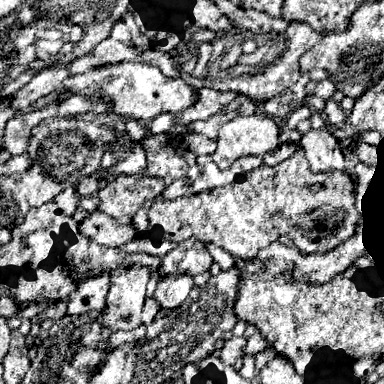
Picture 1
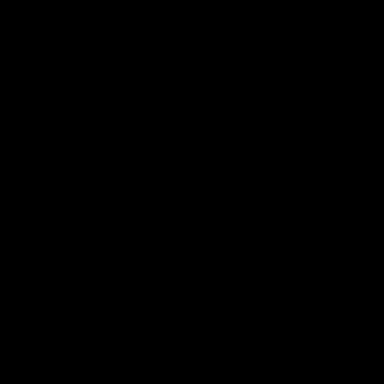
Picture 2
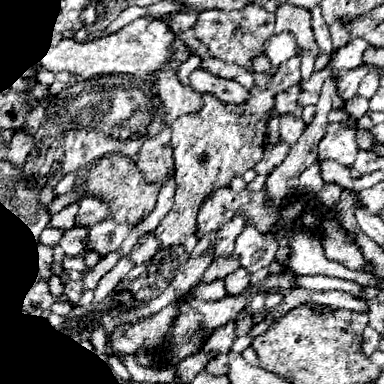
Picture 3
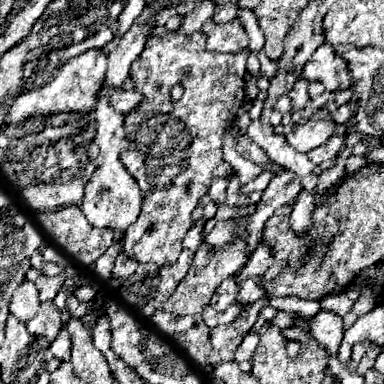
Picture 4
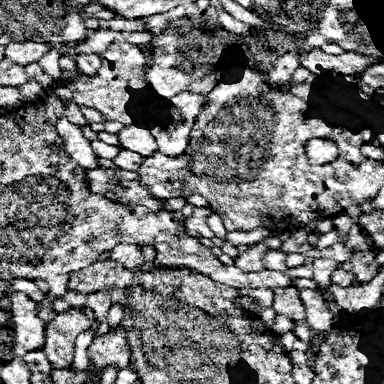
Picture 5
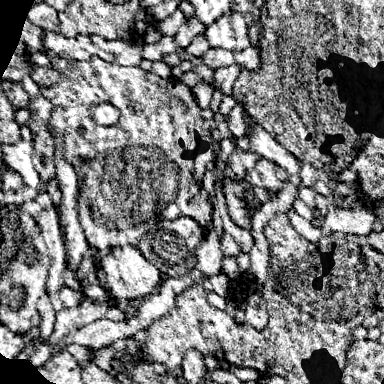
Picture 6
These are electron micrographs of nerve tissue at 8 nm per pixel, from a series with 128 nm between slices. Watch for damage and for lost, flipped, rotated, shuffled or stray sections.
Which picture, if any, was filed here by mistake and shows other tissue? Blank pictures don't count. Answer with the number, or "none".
none

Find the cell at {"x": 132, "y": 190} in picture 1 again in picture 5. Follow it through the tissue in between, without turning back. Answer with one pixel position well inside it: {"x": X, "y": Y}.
{"x": 37, "y": 223}

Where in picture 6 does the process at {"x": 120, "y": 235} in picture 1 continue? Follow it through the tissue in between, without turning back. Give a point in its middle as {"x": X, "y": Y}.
{"x": 194, "y": 367}

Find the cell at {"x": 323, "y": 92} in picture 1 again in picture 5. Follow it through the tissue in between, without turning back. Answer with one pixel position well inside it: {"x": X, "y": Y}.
{"x": 364, "y": 266}

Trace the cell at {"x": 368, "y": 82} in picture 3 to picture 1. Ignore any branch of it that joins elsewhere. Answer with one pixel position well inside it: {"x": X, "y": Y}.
{"x": 357, "y": 57}

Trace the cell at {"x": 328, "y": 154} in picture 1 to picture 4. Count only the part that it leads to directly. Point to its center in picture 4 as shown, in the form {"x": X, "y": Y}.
{"x": 331, "y": 148}

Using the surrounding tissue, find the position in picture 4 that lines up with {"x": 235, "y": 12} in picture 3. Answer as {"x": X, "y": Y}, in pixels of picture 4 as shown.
{"x": 163, "y": 34}

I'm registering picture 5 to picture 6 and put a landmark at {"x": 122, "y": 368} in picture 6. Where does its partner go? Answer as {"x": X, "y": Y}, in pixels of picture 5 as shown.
{"x": 121, "y": 0}

